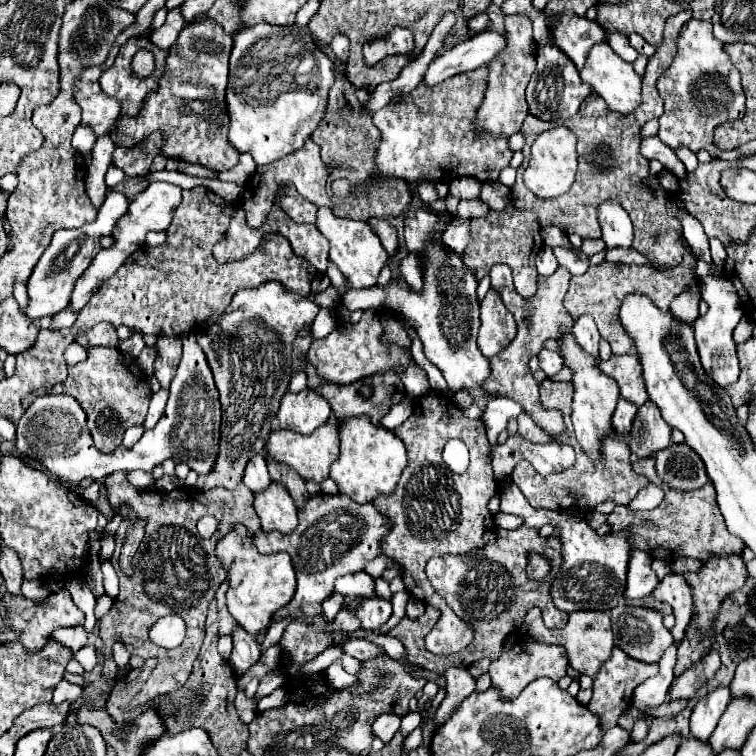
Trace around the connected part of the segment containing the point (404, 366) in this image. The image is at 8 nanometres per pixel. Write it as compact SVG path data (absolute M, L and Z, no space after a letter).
M366 310L358 324L350 328L336 328L332 334L328 334L322 340L314 340L308 358L314 364L316 372L326 380L334 384L350 384L360 378L378 374L378 372L398 372L402 376L402 384L410 398L420 398L424 392L428 392L428 376L424 370L420 370L412 360L408 352L402 352L398 344L382 344L382 322L376 314L376 310Z

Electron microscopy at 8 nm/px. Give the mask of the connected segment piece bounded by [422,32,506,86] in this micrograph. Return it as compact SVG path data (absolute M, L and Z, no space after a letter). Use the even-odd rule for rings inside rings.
M480 32L472 38L458 42L444 54L436 56L428 70L424 72L422 84L434 86L446 78L452 78L462 72L476 70L484 64L488 64L494 56L498 56L506 46L506 40L502 34L496 32Z

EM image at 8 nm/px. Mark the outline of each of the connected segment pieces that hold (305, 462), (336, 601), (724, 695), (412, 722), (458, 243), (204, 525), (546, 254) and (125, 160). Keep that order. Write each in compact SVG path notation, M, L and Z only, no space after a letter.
M322 424L320 428L316 428L312 434L302 436L294 430L276 430L270 434L268 442L266 442L268 454L274 460L280 460L284 464L288 464L290 468L294 468L304 480L314 480L314 482L322 482L324 478L328 478L328 468L330 464L338 458L340 452L340 438L338 438L338 424Z
M332 594L328 600L324 600L322 602L322 616L324 616L324 620L326 622L330 622L330 620L334 620L334 616L340 612L340 608L342 608L342 602L344 602L346 598L342 596L342 594Z
M718 686L706 694L704 700L696 702L690 716L690 732L698 740L708 740L712 730L716 728L726 704L730 702L728 686Z
M408 712L404 718L402 718L402 724L400 724L400 732L402 736L406 738L414 728L418 728L422 722L422 716L418 712Z
M454 218L454 220L448 224L446 232L442 234L442 246L444 246L448 252L464 252L464 248L466 248L468 242L470 242L468 226L470 226L470 220Z
M202 518L198 520L198 532L200 532L200 536L202 536L204 540L212 538L216 530L218 530L218 520L216 520L216 518L212 518L212 522L202 522Z
M544 248L540 254L538 254L538 260L536 260L536 270L540 276L550 276L554 274L558 268L558 260L556 256L552 254L552 248Z
M156 132L140 148L116 148L114 156L112 156L114 166L120 168L126 176L146 174L150 170L154 156L158 154L160 144L162 144L162 138L158 138L158 136L160 134Z

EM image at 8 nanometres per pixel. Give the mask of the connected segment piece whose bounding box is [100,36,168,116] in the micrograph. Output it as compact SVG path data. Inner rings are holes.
M136 36L130 38L120 48L114 66L102 74L100 86L110 98L116 98L122 104L122 114L136 116L138 110L144 106L146 94L158 86L156 78L160 78L165 72L166 54L168 52L150 44L148 38L136 38ZM138 50L148 50L154 54L155 70L150 76L146 76L146 80L134 76L134 72L130 68L132 56Z

